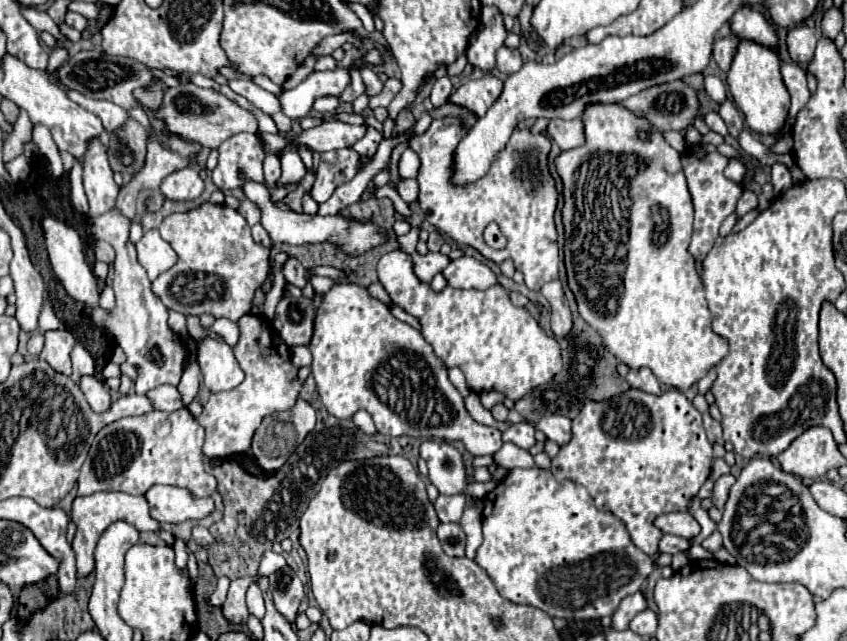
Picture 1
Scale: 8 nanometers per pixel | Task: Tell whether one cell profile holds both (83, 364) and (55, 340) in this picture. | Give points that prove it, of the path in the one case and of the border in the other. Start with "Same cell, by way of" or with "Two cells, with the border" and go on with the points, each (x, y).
Two cells, with the border (70, 376), (72, 375), (71, 353), (74, 351), (74, 348), (76, 347), (76, 344), (78, 342)

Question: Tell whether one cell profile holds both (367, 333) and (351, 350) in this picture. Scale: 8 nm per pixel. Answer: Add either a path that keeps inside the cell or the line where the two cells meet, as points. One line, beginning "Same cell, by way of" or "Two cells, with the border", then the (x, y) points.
Same cell, by way of (358, 345)

